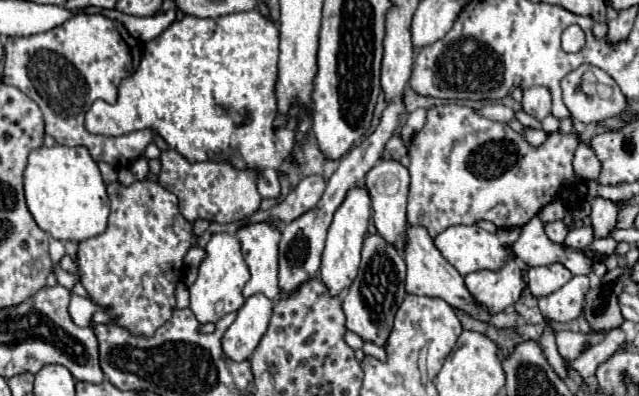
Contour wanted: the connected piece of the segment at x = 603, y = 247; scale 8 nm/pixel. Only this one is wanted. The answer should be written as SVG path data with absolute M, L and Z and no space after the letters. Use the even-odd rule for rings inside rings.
M601 237L601 239L595 239L587 249L589 249L589 251L597 251L597 253L601 253L601 255L611 255L613 249L615 249L615 245L617 245L615 239L611 239L611 237Z

